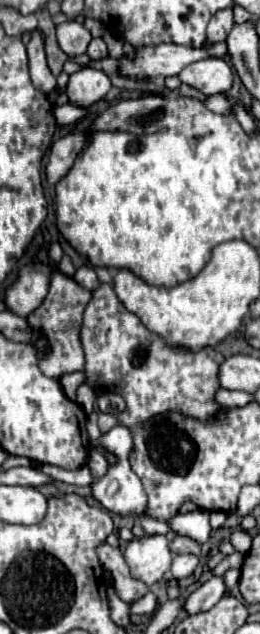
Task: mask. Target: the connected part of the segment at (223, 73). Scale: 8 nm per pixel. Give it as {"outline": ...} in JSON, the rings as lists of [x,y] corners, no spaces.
{"outline":[[[207,57],[207,59],[201,59],[201,61],[187,65],[179,73],[179,79],[185,85],[189,85],[205,95],[225,93],[233,85],[231,67],[225,59],[219,59],[219,57]]]}

